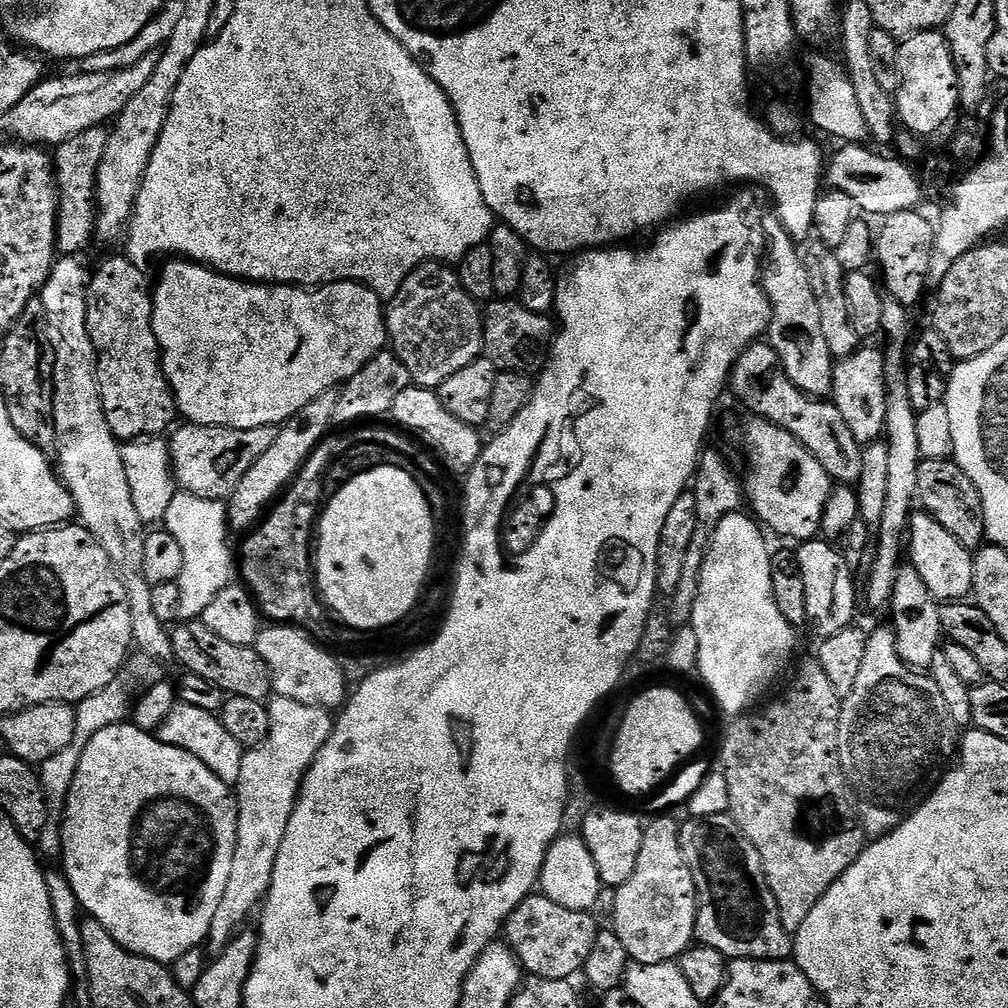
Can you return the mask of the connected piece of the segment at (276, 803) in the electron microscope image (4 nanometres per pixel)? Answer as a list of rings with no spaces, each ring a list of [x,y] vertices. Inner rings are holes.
[[[276,696],[268,704],[270,714],[270,734],[259,744],[245,751],[242,758],[242,774],[238,774],[238,782],[234,786],[234,795],[238,806],[238,834],[234,850],[234,866],[230,869],[230,882],[226,882],[226,894],[222,894],[222,902],[218,902],[218,910],[214,913],[214,922],[208,931],[207,947],[213,953],[222,951],[230,943],[237,932],[245,927],[248,915],[261,907],[272,884],[272,875],[276,859],[282,846],[282,838],[286,838],[286,826],[290,826],[290,818],[294,814],[296,799],[300,796],[300,787],[304,785],[306,774],[315,762],[322,746],[330,738],[334,716],[327,708],[306,706],[306,702],[294,702],[294,698]]]

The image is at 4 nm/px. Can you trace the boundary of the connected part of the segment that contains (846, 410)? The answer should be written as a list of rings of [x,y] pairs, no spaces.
[[[860,346],[848,357],[835,361],[832,370],[830,403],[842,414],[846,430],[862,446],[877,443],[886,432],[886,410],[888,409],[888,387],[884,377],[885,353],[876,348]]]

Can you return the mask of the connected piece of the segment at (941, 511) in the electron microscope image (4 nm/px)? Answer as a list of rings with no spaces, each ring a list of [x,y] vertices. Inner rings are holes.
[[[955,459],[921,460],[916,499],[919,507],[932,516],[938,526],[944,527],[958,542],[962,542],[962,546],[976,550],[985,543],[982,494],[978,494],[978,486],[970,482],[966,470],[962,470]]]

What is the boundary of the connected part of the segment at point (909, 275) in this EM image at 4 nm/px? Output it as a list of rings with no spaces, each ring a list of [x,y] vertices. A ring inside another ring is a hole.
[[[913,210],[885,216],[881,224],[884,225],[878,228],[874,236],[874,260],[877,265],[880,263],[883,291],[899,304],[913,306],[919,302],[928,284],[930,254],[936,237],[933,221],[928,221],[920,210]]]

